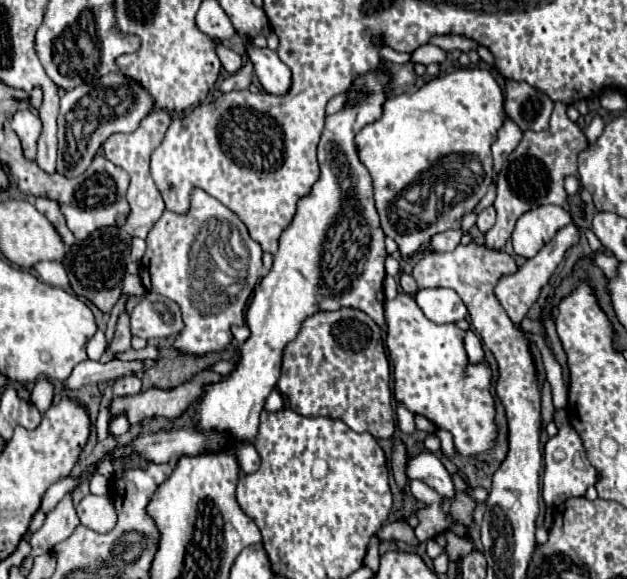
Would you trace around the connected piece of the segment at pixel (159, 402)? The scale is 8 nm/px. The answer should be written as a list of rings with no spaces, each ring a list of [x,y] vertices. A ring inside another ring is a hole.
[[[207,370],[207,372],[197,374],[191,382],[181,384],[181,386],[169,390],[169,392],[153,388],[153,390],[147,390],[143,394],[115,398],[111,402],[111,414],[117,416],[119,412],[125,410],[131,424],[137,424],[143,418],[151,418],[151,416],[177,418],[189,406],[193,406],[193,404],[197,404],[201,400],[203,388],[207,384],[215,384],[219,380],[223,380],[221,374],[215,374],[215,372]]]

